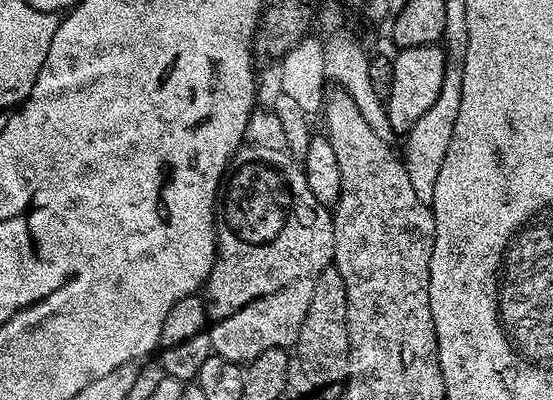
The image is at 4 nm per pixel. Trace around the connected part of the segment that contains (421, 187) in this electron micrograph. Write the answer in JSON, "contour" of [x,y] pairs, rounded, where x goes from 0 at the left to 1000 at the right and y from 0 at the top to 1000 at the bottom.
{"contour":[[[828,158],[807,165],[803,208],[796,218],[796,238],[788,238],[788,258],[759,288],[759,298],[745,315],[734,353],[731,410],[738,428],[738,448],[745,448],[745,468],[752,488],[772,508],[783,505],[788,478],[788,448],[796,440],[796,418],[803,418],[803,388],[810,388],[810,358],[817,358],[817,325],[825,320],[825,288],[832,288],[832,238],[835,235],[835,168]]]}

